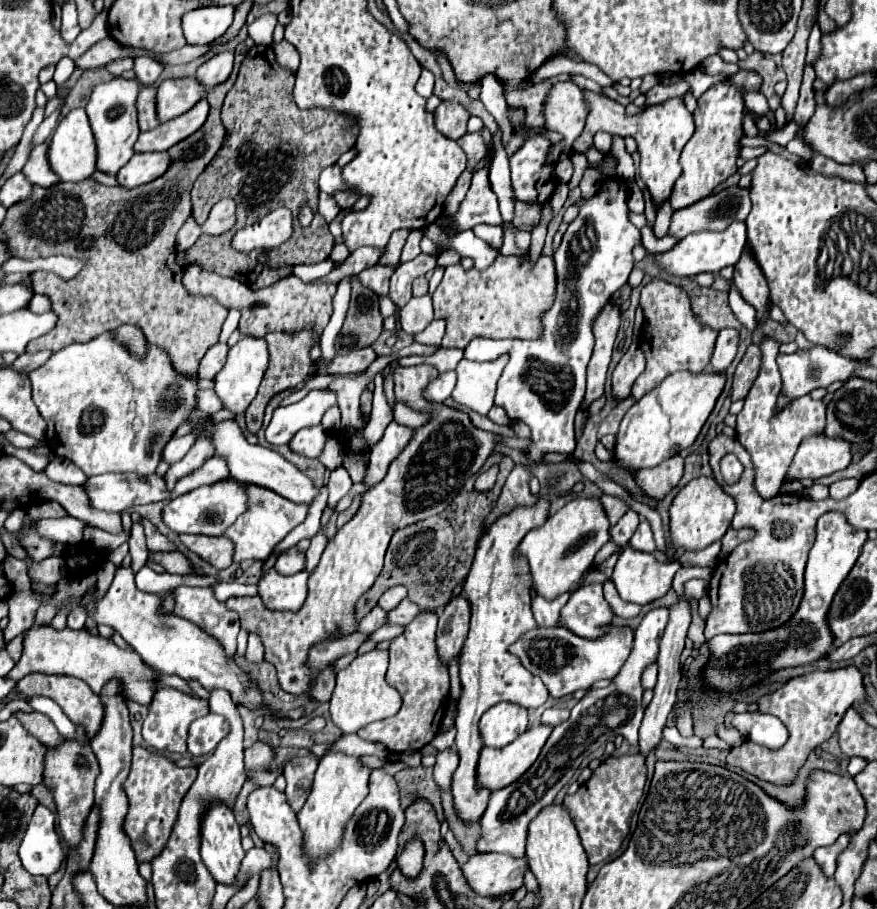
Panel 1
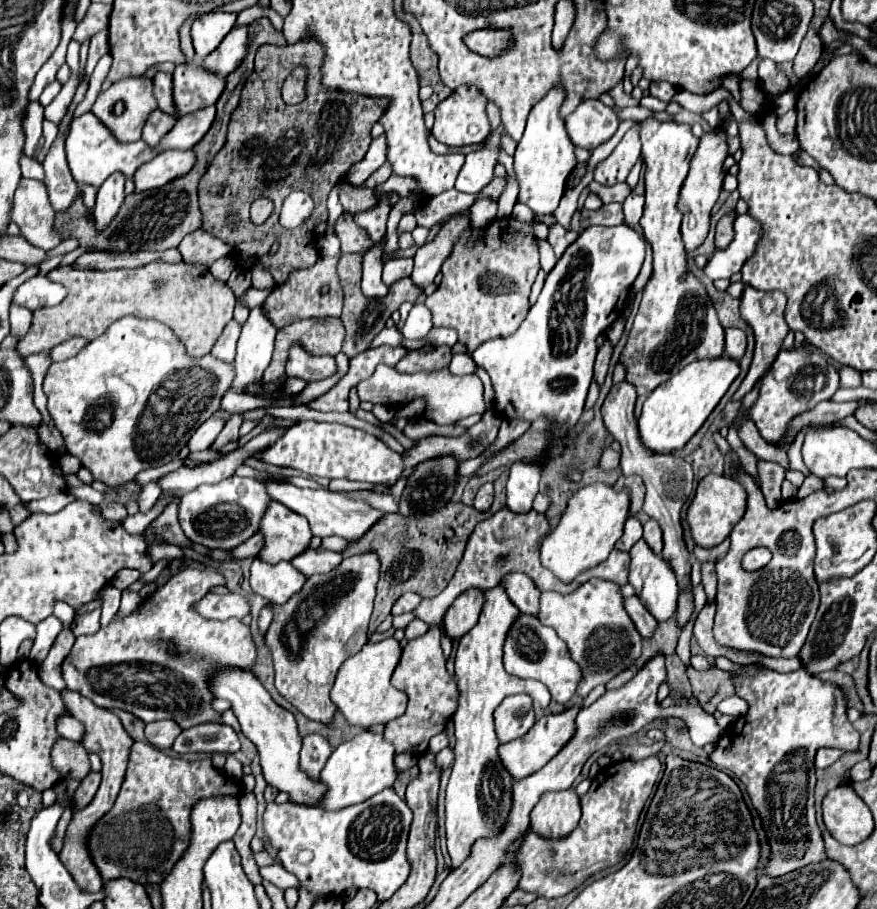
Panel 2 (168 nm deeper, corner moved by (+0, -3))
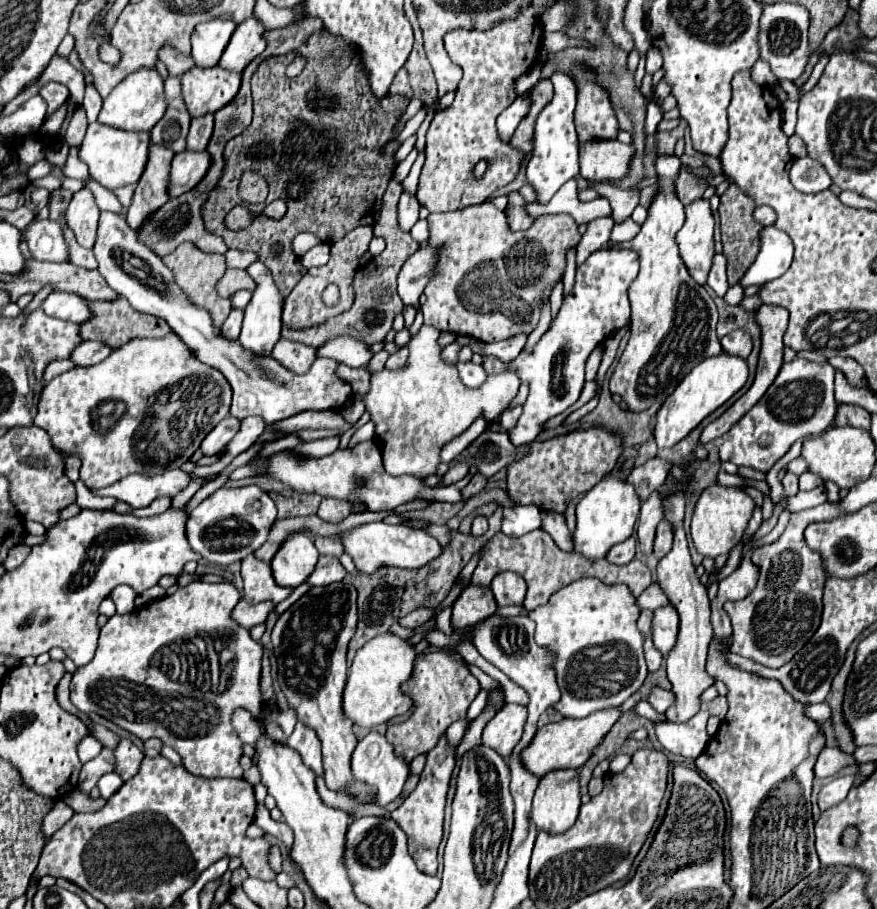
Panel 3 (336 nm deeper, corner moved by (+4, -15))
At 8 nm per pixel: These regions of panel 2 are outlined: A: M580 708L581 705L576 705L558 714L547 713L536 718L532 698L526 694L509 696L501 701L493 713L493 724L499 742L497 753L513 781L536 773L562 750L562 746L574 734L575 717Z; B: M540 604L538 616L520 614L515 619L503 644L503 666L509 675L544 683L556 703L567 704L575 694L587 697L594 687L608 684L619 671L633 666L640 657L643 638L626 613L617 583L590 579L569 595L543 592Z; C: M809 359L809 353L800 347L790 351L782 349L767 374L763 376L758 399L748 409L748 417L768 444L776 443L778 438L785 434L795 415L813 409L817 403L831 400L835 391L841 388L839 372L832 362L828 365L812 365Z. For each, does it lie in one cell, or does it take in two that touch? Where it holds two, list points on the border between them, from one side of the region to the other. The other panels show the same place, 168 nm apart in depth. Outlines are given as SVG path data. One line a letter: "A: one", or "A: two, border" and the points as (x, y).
A: two, border (536, 718), (522, 736), (499, 744)
B: two, border (537, 616), (565, 643), (570, 657), (581, 669), (582, 680), (577, 685), (577, 693)
C: one

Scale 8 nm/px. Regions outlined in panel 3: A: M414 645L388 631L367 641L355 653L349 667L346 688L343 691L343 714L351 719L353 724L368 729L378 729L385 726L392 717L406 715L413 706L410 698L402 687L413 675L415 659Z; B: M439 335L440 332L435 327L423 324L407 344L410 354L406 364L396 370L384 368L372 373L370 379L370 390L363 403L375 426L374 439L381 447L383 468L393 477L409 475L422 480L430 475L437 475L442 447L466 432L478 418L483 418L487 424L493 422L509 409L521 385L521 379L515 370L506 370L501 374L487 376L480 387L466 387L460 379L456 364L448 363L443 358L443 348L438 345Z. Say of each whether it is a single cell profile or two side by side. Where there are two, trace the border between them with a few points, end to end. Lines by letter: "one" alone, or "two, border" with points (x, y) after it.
A: one
B: one

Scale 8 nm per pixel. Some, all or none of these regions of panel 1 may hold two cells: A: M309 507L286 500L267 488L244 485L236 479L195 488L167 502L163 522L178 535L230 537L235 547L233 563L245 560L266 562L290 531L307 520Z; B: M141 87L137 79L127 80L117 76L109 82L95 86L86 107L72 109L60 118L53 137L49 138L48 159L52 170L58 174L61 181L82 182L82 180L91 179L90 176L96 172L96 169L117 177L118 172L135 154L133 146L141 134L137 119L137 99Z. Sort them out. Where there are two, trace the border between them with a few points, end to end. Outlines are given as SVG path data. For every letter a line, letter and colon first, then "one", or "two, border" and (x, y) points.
A: two, border (248, 486), (248, 507), (225, 534)
B: two, border (85, 107), (84, 111), (96, 146), (97, 168)

